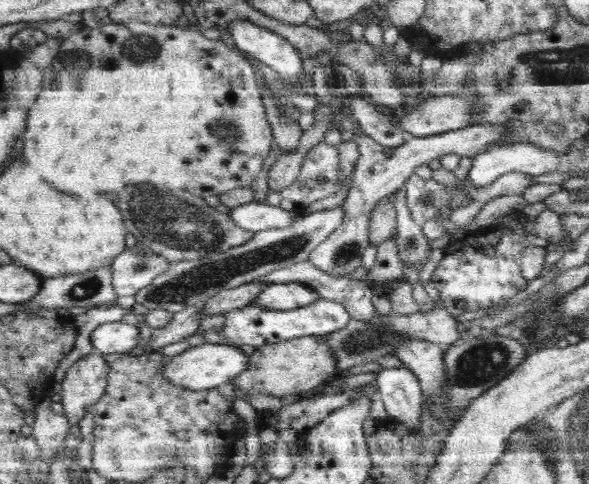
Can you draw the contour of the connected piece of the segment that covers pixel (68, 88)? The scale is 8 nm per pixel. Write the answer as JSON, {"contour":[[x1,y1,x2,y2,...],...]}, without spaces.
{"contour":[[130,21,126,25,110,22,101,27,84,26,68,39,62,41,60,51,54,61,44,70,40,93,27,113,26,129,21,138,22,155,30,169,36,169,44,183,52,183,54,189,68,195,78,195,80,191,98,191,98,193,118,193,128,183,160,187,172,192,190,193,198,197,212,197,232,191,232,189,250,188,258,177,264,160,270,155,275,140,271,125,268,125,263,95,256,84,252,63,226,46,220,40,207,39,194,27,148,25,139,21]]}

